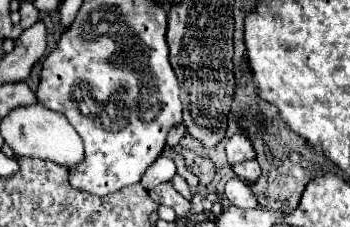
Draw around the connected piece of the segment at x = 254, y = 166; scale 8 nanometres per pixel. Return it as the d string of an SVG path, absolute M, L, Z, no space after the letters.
M247 160L247 162L243 162L243 164L235 164L233 170L235 170L235 174L237 174L241 180L245 180L245 182L255 182L255 180L261 176L261 168L259 168L257 160Z

